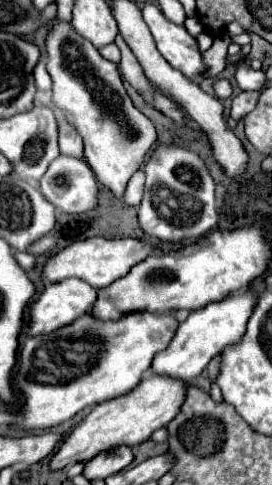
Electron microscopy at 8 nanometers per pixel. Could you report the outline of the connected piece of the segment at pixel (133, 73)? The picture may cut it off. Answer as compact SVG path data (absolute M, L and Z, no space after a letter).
M120 35L114 39L114 43L118 45L118 49L120 49L120 53L122 53L122 59L120 59L120 65L118 65L118 67L120 67L122 75L124 75L124 79L126 79L134 89L138 89L138 91L148 89L150 85L146 83L146 77L144 77L144 73L142 73L142 67L140 67L140 63L136 61L136 57L132 55L130 47L122 41Z

